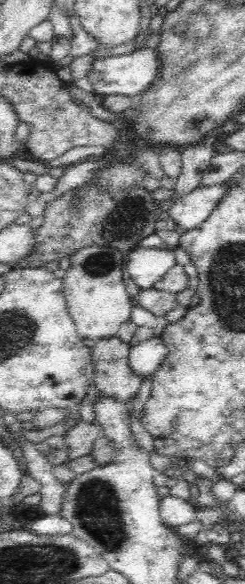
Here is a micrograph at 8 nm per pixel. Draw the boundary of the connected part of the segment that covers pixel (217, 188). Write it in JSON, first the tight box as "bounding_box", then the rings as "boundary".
{"bounding_box":[166,181,229,233],"boundary":[[[229,181],[213,186],[199,184],[189,194],[172,205],[166,217],[170,224],[181,227],[181,233],[196,229],[210,214],[216,204],[225,196]]]}

